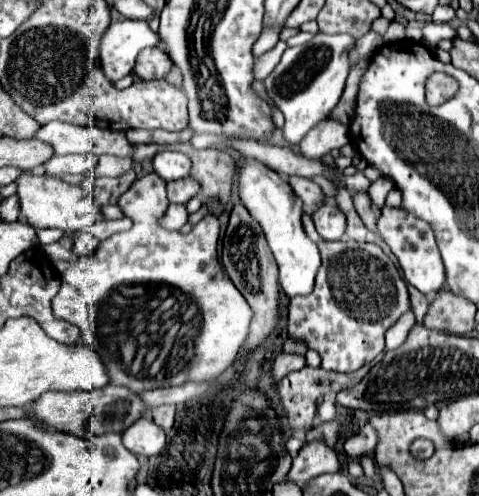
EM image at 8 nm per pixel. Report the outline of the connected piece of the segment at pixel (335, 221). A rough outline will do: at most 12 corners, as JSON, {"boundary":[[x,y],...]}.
{"boundary":[[334,203],[312,215],[324,241],[338,241],[346,231],[346,217]]}

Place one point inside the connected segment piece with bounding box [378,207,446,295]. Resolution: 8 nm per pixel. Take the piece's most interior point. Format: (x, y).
(411, 241)

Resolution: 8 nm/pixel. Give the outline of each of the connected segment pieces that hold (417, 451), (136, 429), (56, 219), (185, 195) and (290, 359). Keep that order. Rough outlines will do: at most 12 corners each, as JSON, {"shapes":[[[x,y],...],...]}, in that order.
{"shapes":[[[416,439],[410,447],[418,459],[434,455],[434,443],[430,439]],[[150,417],[122,433],[134,455],[158,455],[166,433]],[[20,173],[20,215],[36,229],[90,231],[100,207],[80,185]],[[194,179],[168,183],[168,201],[186,203],[198,195],[200,185]],[[280,353],[274,361],[274,379],[306,365],[304,355]]]}

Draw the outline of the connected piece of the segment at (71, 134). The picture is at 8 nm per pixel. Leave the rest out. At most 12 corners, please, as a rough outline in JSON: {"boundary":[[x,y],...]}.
{"boundary":[[68,123],[40,127],[36,139],[56,155],[132,157],[122,131]]}

